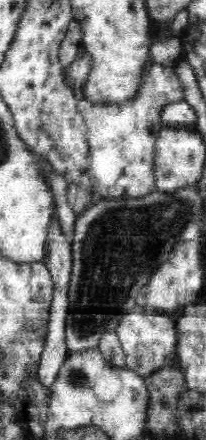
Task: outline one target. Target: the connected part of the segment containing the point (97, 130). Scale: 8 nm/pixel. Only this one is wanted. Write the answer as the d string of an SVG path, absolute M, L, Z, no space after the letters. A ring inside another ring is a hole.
M83 49L68 64L66 75L73 82L78 108L88 126L89 167L85 169L91 186L103 199L149 195L156 189L154 149L162 130L160 115L170 103L184 99L183 86L172 66L149 63L143 73L143 87L131 102L93 103L83 96L83 85L90 71L90 55Z

